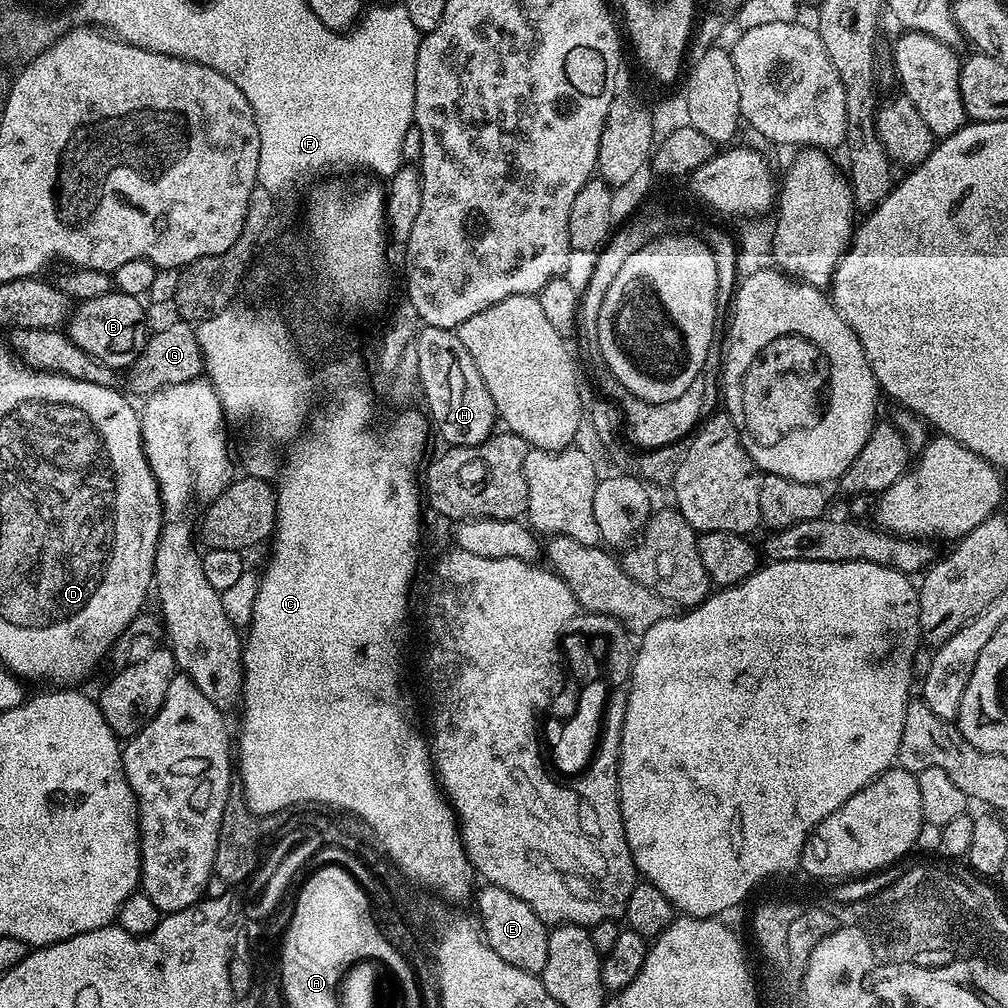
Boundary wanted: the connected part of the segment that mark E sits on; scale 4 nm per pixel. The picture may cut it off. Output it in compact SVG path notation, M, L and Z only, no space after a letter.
M484 884L475 893L476 912L480 915L478 928L484 943L502 958L502 962L510 962L510 966L518 966L518 970L526 970L533 974L543 973L546 966L546 950L548 949L549 925L522 902L522 898L514 898L510 890L502 890L493 884Z

